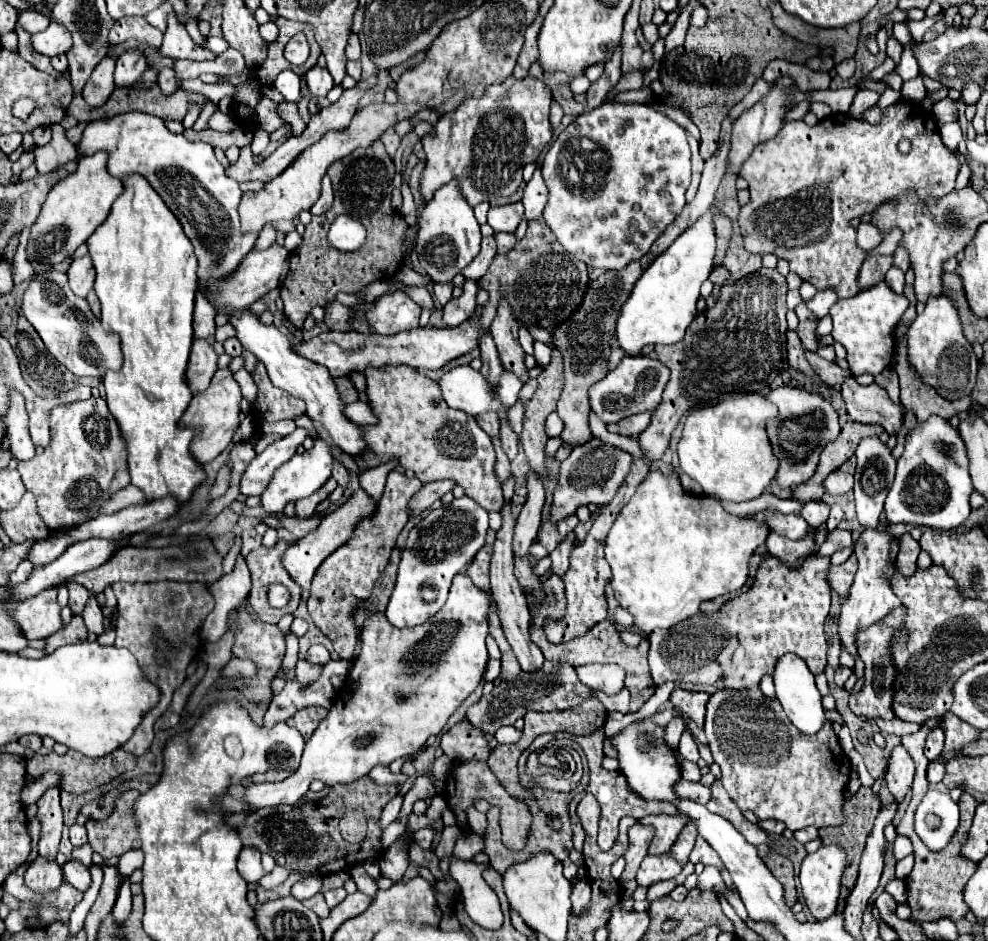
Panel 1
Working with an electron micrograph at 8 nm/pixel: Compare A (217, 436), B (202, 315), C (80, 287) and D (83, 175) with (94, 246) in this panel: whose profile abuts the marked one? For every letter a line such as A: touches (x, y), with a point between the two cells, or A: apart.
A: touches (190, 429)
B: touches (192, 315)
C: touches (94, 269)
D: touches (109, 211)

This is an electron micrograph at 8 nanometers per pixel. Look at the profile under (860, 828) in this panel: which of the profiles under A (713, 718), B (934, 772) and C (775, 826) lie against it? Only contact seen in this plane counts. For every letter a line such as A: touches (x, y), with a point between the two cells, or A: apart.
A: touches (844, 819)
B: apart
C: apart

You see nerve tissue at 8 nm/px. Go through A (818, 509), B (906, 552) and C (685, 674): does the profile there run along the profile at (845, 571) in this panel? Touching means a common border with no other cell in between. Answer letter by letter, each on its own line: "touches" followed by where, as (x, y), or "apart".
A: apart
B: apart
C: touches (828, 578)

